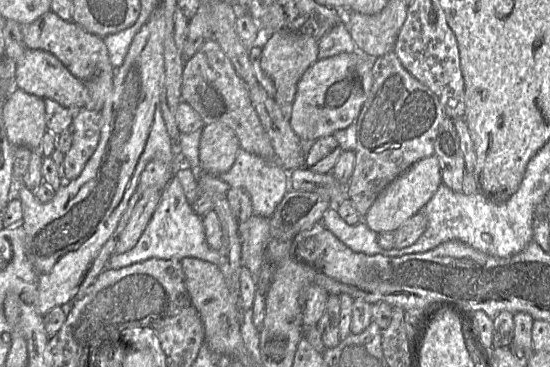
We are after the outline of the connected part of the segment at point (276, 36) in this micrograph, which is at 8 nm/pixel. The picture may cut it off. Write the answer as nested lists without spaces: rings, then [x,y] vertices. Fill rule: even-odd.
[[[285,30],[271,34],[262,48],[261,68],[274,83],[274,99],[287,120],[290,120],[297,84],[303,74],[318,60],[318,52],[318,41],[312,36]]]

